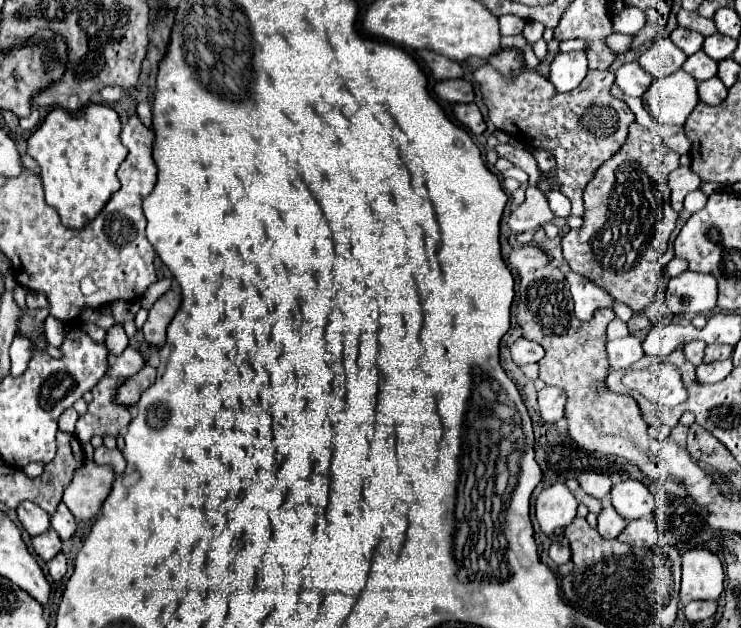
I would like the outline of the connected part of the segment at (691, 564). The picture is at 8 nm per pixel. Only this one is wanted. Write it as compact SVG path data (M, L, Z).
M691 549L683 553L681 599L711 599L717 601L723 593L723 565L719 557L707 549Z

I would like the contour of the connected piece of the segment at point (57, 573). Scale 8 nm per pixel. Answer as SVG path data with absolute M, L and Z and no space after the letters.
M63 553L55 555L55 557L47 563L47 569L49 569L49 575L53 577L53 581L61 581L63 575L67 573L67 561L65 561L65 555L63 555Z

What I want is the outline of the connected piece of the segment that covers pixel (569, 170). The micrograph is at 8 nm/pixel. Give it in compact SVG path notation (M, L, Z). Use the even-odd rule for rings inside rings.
M489 63L479 65L473 77L481 85L483 101L489 109L489 119L497 129L509 133L509 123L513 121L525 139L529 135L533 147L543 147L555 157L557 167L547 173L547 179L555 181L557 185L539 187L543 191L561 191L573 203L573 213L581 217L583 187L593 179L601 163L611 159L617 149L625 145L629 125L635 121L635 113L627 107L627 103L609 93L615 75L611 71L589 69L583 83L569 93L557 93L547 77L539 75L535 69L529 69L525 63L521 65L521 73L513 79L505 79Z

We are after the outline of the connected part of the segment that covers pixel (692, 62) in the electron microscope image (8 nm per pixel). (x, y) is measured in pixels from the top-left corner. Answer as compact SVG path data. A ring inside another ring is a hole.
M697 51L691 57L687 57L687 61L683 63L683 71L693 75L697 81L705 81L717 75L717 63L703 51Z

